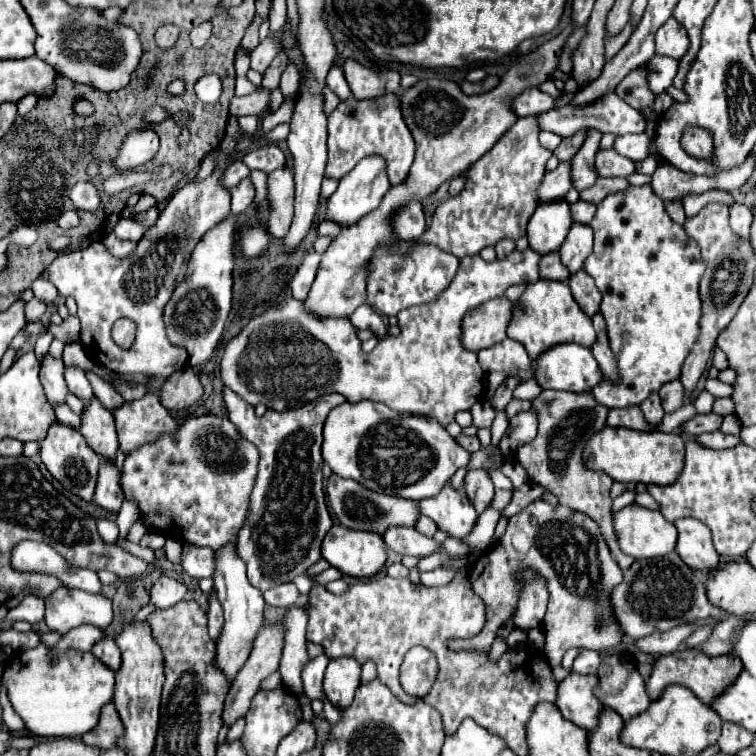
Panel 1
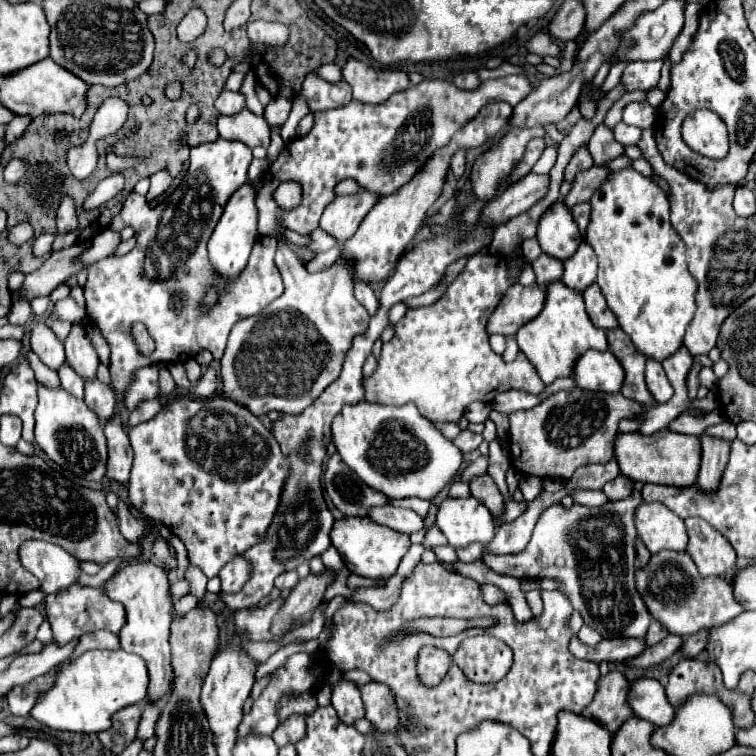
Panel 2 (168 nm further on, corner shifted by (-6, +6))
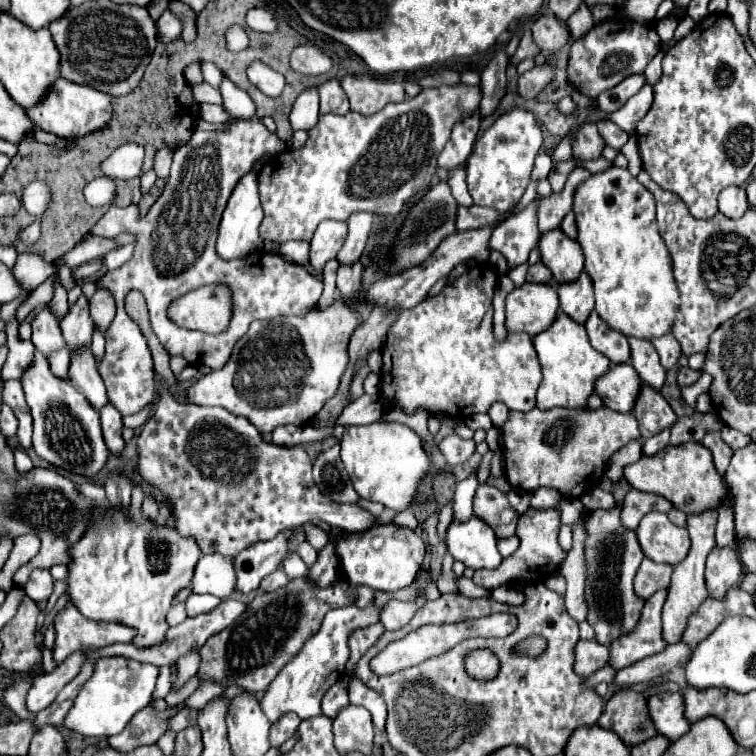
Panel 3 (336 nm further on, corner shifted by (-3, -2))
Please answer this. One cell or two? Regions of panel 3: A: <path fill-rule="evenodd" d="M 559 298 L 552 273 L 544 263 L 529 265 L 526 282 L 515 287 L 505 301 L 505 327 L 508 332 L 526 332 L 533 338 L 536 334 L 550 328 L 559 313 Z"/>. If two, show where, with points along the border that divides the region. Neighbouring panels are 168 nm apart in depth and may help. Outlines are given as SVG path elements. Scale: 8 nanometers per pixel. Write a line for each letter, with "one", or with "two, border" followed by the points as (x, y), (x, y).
A: two, border (526, 282), (540, 283), (553, 283)

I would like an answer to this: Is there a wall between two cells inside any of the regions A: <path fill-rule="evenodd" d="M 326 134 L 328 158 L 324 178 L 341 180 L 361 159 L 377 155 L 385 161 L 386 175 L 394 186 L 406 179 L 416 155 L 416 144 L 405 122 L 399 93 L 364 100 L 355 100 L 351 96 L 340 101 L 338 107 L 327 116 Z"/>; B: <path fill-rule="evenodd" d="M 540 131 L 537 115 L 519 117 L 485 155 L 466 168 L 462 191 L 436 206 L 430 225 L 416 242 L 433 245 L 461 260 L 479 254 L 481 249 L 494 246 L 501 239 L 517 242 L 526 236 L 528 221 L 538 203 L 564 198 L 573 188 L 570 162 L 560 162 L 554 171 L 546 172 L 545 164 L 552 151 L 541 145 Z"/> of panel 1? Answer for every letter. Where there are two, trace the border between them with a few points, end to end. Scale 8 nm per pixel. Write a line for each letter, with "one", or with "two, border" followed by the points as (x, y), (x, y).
A: one
B: two, border (546, 172), (536, 186), (538, 202)

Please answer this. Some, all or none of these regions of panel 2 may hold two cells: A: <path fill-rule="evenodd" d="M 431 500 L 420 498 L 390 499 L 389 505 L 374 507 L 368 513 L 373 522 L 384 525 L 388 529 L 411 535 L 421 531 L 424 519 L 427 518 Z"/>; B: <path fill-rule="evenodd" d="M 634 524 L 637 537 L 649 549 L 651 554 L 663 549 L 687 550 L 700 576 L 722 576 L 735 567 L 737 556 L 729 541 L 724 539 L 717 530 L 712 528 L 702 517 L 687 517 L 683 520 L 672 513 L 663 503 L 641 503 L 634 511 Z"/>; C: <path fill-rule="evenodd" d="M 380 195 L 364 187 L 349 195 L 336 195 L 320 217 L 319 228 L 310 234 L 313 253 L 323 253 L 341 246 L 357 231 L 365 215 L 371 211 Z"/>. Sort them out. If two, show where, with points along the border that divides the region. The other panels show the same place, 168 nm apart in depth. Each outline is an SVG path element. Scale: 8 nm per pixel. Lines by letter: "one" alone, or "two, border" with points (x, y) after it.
A: two, border (390, 504), (408, 507), (423, 519)
B: two, border (684, 520), (687, 536), (686, 549)
C: two, border (319, 227), (333, 235), (340, 245)

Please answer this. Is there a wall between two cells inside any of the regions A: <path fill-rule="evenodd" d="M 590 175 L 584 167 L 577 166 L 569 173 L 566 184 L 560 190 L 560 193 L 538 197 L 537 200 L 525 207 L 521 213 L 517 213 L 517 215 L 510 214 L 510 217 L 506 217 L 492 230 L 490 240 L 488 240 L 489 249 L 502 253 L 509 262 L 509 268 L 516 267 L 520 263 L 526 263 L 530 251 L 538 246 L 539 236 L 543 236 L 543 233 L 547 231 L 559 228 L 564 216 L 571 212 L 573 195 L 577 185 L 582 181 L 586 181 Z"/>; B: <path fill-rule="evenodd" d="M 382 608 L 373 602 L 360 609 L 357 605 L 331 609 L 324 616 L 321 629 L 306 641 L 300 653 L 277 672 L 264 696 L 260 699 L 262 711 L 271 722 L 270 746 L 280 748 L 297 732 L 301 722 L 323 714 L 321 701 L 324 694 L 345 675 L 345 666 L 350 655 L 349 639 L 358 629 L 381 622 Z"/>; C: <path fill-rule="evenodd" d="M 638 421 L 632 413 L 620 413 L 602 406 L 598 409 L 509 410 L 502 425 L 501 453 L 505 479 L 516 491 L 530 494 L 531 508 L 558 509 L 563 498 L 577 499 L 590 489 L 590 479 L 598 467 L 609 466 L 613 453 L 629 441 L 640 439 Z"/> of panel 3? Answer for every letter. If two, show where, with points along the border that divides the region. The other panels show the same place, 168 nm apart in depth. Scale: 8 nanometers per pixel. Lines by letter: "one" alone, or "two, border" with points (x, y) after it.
A: two, border (537, 200), (536, 225), (539, 235)
B: two, border (303, 719), (293, 712), (288, 712), (271, 724)
C: two, border (530, 494), (539, 487), (549, 487), (554, 489), (562, 498)

